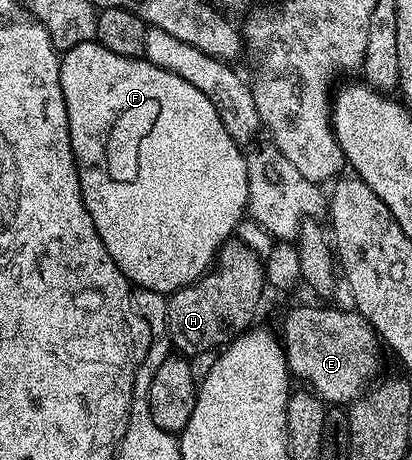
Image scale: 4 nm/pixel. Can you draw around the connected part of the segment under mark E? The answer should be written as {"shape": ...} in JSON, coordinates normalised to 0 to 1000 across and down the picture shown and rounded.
{"shape":[[[711,670],[682,696],[677,737],[692,759],[704,820],[743,826],[748,850],[791,880],[845,880],[888,850],[917,815],[927,750],[913,717],[864,674]]]}

